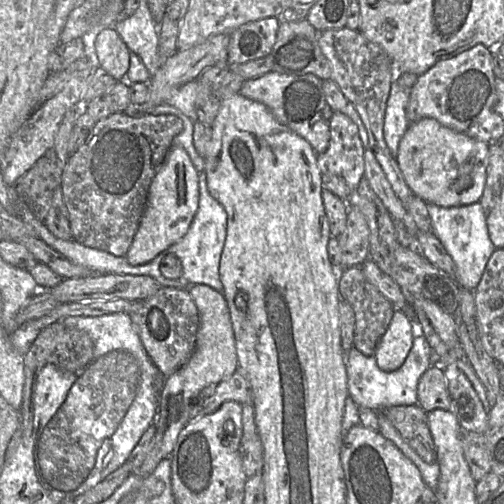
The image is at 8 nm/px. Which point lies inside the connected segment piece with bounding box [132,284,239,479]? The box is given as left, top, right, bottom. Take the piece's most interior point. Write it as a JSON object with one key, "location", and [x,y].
{"location":[214,359]}

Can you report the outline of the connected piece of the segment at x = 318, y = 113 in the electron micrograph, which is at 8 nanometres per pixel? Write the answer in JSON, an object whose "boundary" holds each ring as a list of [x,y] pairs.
{"boundary":[[[269,72],[258,78],[245,80],[239,93],[264,104],[280,124],[307,140],[317,154],[327,150],[330,141],[330,120],[323,117],[322,110],[329,105],[323,91],[323,80],[316,75]]]}

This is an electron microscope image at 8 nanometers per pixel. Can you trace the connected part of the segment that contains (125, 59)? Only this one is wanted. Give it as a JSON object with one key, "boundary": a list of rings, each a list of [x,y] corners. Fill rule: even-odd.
{"boundary":[[[114,28],[98,33],[94,45],[94,60],[117,81],[129,83],[125,77],[130,65],[131,51]]]}

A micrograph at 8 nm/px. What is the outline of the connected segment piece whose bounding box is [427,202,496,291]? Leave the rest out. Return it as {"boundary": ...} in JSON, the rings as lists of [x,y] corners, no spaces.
{"boundary":[[[427,203],[432,232],[444,246],[455,263],[454,281],[462,288],[474,291],[478,286],[486,264],[495,251],[490,240],[486,216],[481,204],[458,207],[441,207]]]}

